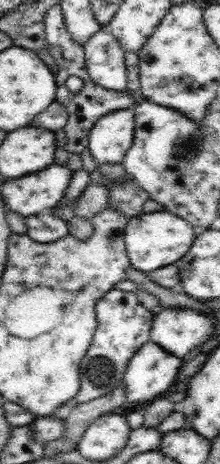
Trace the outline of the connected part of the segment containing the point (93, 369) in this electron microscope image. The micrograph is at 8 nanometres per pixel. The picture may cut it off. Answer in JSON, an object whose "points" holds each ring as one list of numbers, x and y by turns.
{"points":[[113,288,97,301,95,314,97,329,89,350,79,363,81,387,75,399,67,401,58,410,58,416,63,419,74,405,93,401,115,389,124,380,126,368,135,352,150,340,155,313,149,312,148,308,139,302,136,292,123,292]]}

